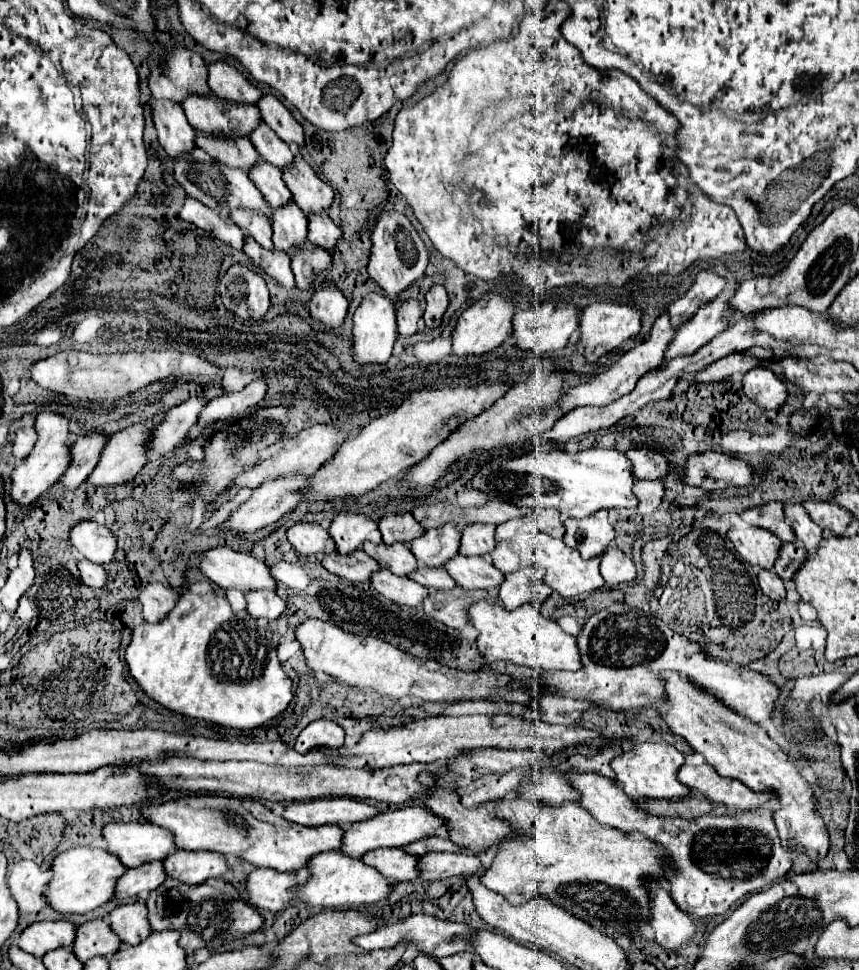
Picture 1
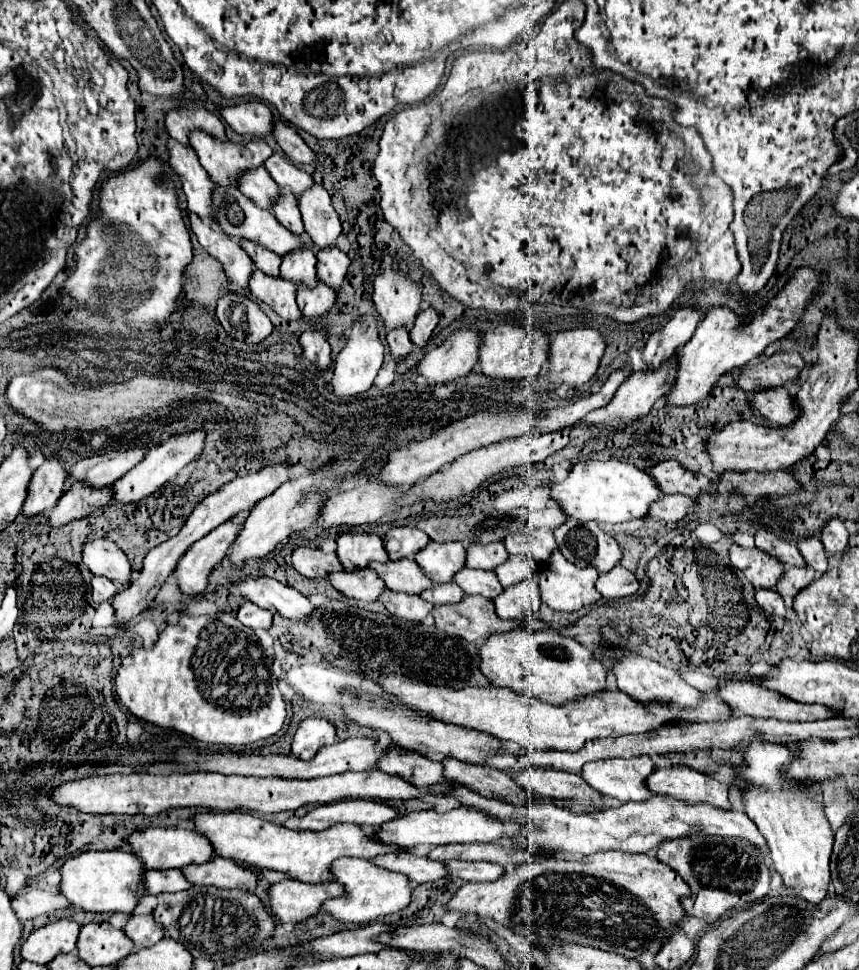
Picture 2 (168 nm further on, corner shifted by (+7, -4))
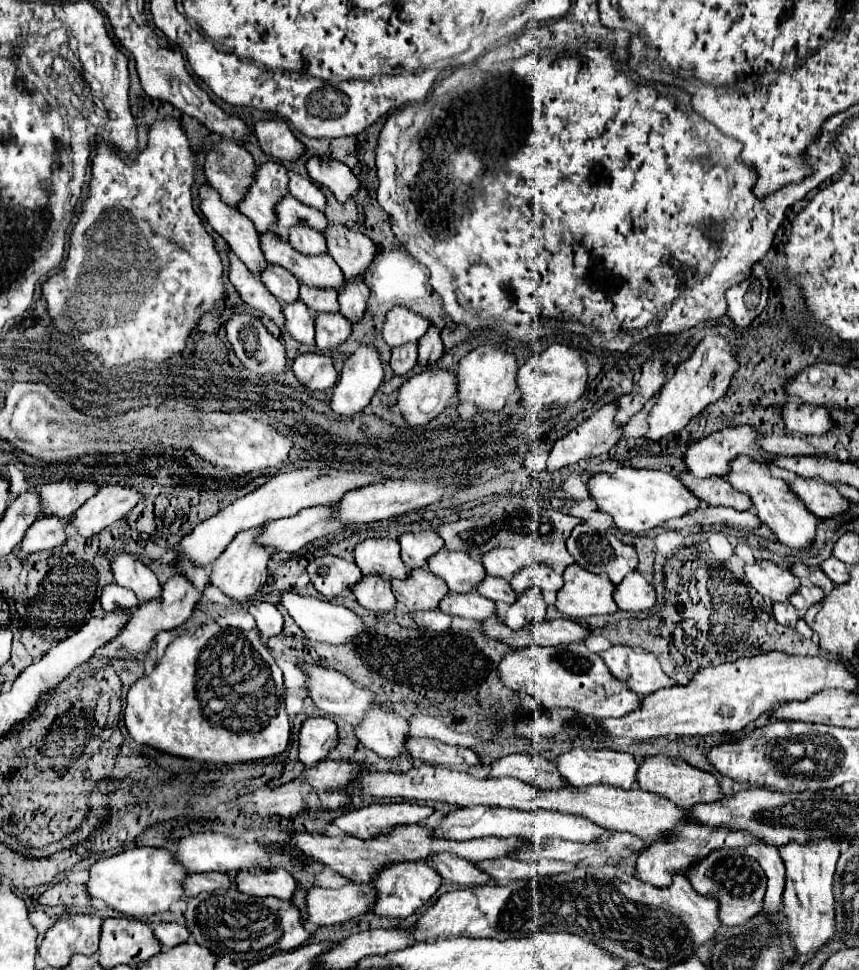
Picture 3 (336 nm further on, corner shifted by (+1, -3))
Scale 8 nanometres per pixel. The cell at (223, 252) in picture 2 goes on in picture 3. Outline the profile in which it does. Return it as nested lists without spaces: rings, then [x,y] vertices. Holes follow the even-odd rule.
[[[229,252],[229,258],[231,258],[229,280],[241,294],[241,300],[247,302],[251,308],[263,312],[267,318],[271,318],[277,328],[285,330],[285,316],[281,312],[279,300],[265,288],[265,284],[261,280],[257,280],[257,276],[247,272],[245,264],[241,264],[241,260],[237,260],[237,256],[233,256],[233,252]]]

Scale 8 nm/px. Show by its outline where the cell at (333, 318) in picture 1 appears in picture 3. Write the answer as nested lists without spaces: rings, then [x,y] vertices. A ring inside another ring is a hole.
[[[299,354],[293,360],[291,370],[295,378],[311,392],[321,392],[337,382],[333,360],[327,354]]]

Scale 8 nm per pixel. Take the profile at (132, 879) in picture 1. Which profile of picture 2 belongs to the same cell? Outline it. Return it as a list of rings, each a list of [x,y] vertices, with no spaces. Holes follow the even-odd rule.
[[[165,869],[165,871],[143,871],[141,877],[141,887],[149,895],[159,895],[159,893],[175,893],[189,889],[191,885],[185,881],[181,869]]]

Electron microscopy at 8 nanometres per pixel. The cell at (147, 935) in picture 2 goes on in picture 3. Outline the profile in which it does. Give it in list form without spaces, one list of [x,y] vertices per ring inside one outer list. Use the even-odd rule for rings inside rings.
[[[157,924],[153,928],[153,932],[161,940],[163,950],[171,950],[177,944],[187,942],[189,936],[191,936],[191,932],[187,930],[187,926],[183,926],[183,924]]]

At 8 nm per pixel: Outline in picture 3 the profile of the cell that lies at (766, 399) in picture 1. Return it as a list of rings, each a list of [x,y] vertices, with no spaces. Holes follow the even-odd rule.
[[[787,402],[781,410],[787,430],[801,432],[809,436],[823,436],[833,430],[833,420],[825,408],[813,408],[809,404]]]

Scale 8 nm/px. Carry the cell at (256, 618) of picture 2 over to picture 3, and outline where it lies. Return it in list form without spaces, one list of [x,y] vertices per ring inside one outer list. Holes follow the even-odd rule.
[[[255,602],[255,604],[249,606],[249,612],[253,614],[257,628],[259,628],[259,634],[263,638],[277,636],[283,630],[283,616],[281,616],[281,612],[277,610],[275,604]]]

